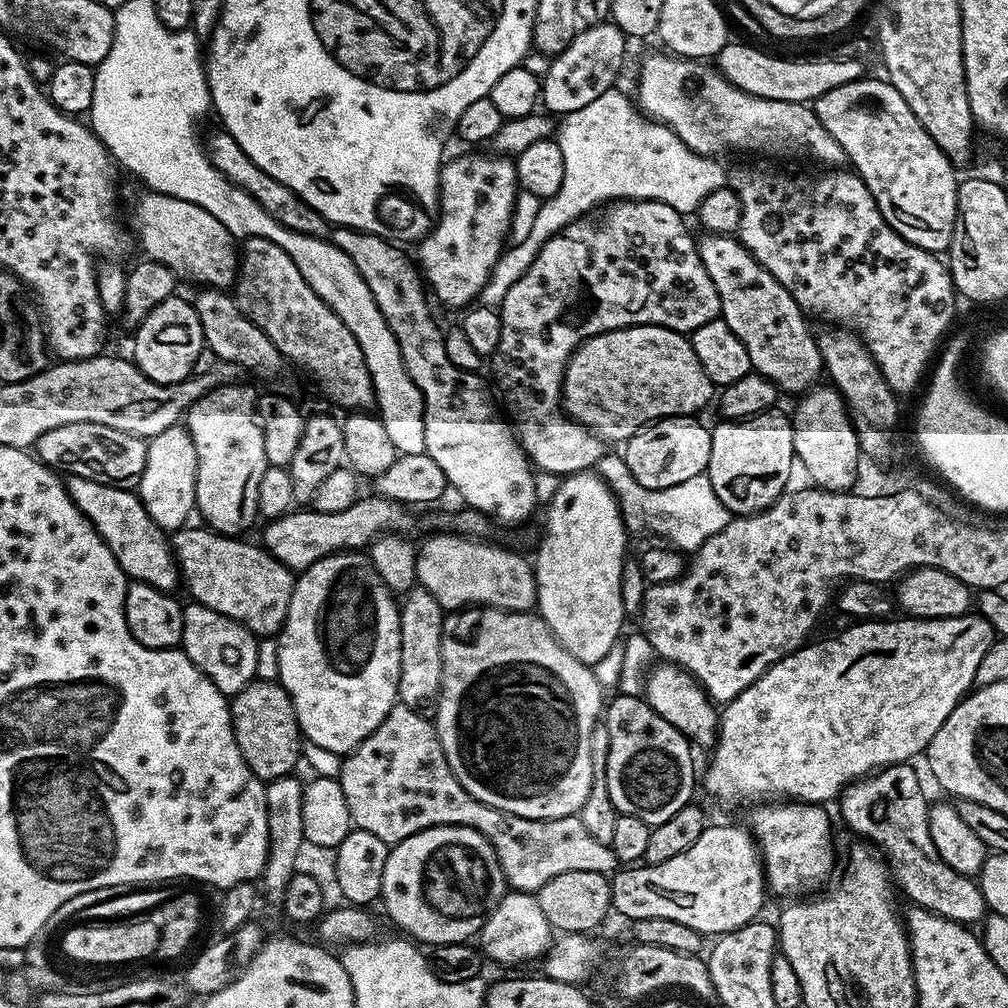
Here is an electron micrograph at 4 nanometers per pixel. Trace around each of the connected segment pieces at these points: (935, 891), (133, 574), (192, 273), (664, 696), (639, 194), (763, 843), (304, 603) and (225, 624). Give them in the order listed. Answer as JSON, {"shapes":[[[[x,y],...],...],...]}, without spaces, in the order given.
{"shapes":[[[[908,762],[890,764],[875,774],[853,780],[838,797],[840,816],[861,836],[857,836],[861,841],[867,842],[877,849],[884,848],[882,856],[888,865],[893,881],[898,885],[901,893],[904,891],[912,899],[911,903],[915,907],[925,908],[942,918],[950,918],[965,926],[979,925],[986,915],[986,905],[984,895],[980,893],[980,885],[973,877],[958,874],[950,866],[946,866],[946,862],[942,862],[938,850],[934,850],[934,842],[930,838],[930,826],[928,825],[930,800],[924,797],[920,776],[911,768],[912,766]]],[[[68,476],[66,487],[70,498],[78,506],[80,513],[96,527],[97,534],[107,542],[108,548],[114,554],[114,558],[125,576],[167,593],[173,591],[172,587],[175,584],[181,583],[180,566],[176,562],[176,554],[172,550],[169,537],[166,535],[165,529],[159,528],[154,522],[154,518],[150,518],[146,506],[140,501],[139,495],[135,491],[127,488],[115,488],[102,482],[90,482],[81,476]]],[[[151,190],[136,204],[131,227],[140,235],[140,248],[149,261],[162,263],[181,281],[189,280],[196,286],[228,290],[236,283],[238,271],[238,240],[214,214],[182,202],[182,198],[167,196]]],[[[667,662],[653,663],[644,677],[642,696],[658,715],[666,718],[666,722],[670,722],[670,726],[674,726],[688,737],[693,745],[715,745],[718,735],[717,705],[704,692],[702,685],[685,668]]],[[[616,86],[606,90],[604,94],[595,98],[594,102],[587,103],[580,110],[574,110],[559,121],[561,124],[555,129],[554,139],[562,150],[562,186],[558,186],[558,194],[541,203],[528,237],[509,245],[500,256],[486,286],[479,294],[478,298],[483,307],[496,308],[503,304],[508,290],[526,274],[526,270],[530,268],[542,246],[546,246],[548,239],[562,231],[566,225],[587,217],[593,210],[609,202],[657,200],[681,214],[692,214],[702,202],[702,198],[714,194],[714,190],[725,187],[726,172],[724,176],[724,168],[720,165],[719,159],[699,156],[697,152],[690,150],[690,146],[686,146],[686,142],[682,142],[678,134],[674,134],[657,120],[649,120],[634,103],[633,97],[619,90]]],[[[760,802],[748,816],[746,827],[760,849],[760,859],[764,866],[764,883],[767,891],[784,898],[796,898],[813,891],[815,884],[820,884],[832,868],[832,824],[828,821],[825,810],[818,804],[799,802]]],[[[360,550],[350,552],[335,552],[333,556],[322,558],[314,562],[309,568],[303,569],[296,576],[296,585],[290,598],[290,610],[286,614],[286,622],[278,633],[279,644],[277,646],[278,670],[280,671],[278,682],[288,692],[296,717],[300,723],[300,730],[305,741],[316,743],[325,750],[339,754],[353,752],[374,729],[376,729],[390,714],[390,710],[398,703],[398,682],[400,681],[400,609],[393,593],[382,582],[382,578],[376,573],[376,567],[372,564],[371,555]]],[[[195,602],[189,605],[184,608],[182,651],[207,674],[210,682],[214,682],[220,692],[231,698],[247,684],[251,684],[256,675],[257,637],[236,620],[226,618]]]]}

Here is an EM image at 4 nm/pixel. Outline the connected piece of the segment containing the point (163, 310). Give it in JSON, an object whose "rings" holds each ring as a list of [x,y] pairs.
{"rings":[[[173,294],[162,303],[154,306],[135,329],[136,341],[132,344],[131,359],[137,368],[159,384],[180,384],[193,375],[192,367],[205,351],[202,322],[195,312],[195,306],[187,300],[179,300]]]}

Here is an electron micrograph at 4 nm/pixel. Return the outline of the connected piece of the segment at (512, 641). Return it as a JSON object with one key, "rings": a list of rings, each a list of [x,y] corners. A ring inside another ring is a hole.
{"rings":[[[484,610],[477,624],[476,633],[469,640],[458,640],[452,634],[446,634],[442,644],[442,682],[440,683],[440,698],[434,709],[436,733],[440,739],[442,750],[446,754],[446,762],[450,762],[450,770],[458,778],[458,782],[474,798],[491,808],[497,808],[510,814],[518,814],[522,818],[549,820],[550,818],[566,818],[577,815],[580,807],[586,802],[592,785],[592,757],[594,737],[592,731],[601,719],[602,709],[606,704],[606,696],[589,665],[578,662],[574,654],[570,654],[548,628],[548,623],[539,615],[527,612],[506,612],[503,610]]]}

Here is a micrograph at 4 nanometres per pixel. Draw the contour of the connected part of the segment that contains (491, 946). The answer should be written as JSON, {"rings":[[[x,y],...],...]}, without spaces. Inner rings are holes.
{"rings":[[[505,891],[502,899],[492,907],[478,933],[478,944],[483,955],[500,964],[524,964],[527,960],[539,961],[554,939],[554,930],[542,914],[535,895],[530,892]]]}

